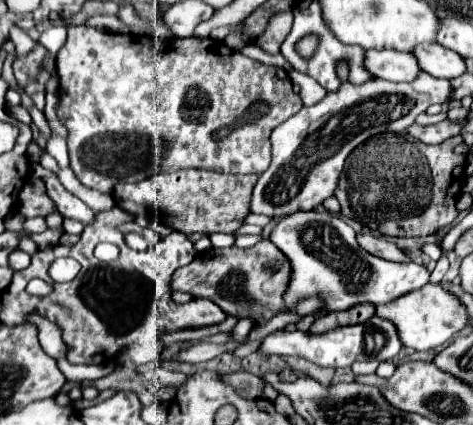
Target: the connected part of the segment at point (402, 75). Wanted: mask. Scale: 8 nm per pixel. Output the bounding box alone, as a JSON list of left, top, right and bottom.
[364,49,418,81]

